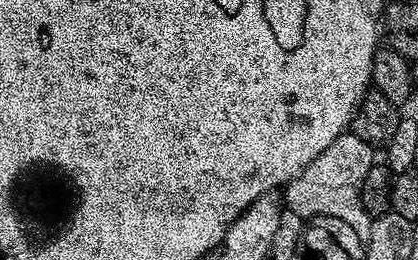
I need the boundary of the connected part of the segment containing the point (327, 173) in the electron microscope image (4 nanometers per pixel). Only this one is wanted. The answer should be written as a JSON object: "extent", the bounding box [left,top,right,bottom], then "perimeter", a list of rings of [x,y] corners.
{"extent":[283,132,376,244],"perimeter":[[[352,132],[341,134],[283,189],[285,207],[303,220],[343,220],[365,244],[371,232],[373,217],[363,206],[361,190],[369,169],[376,164],[374,154],[375,149]]]}

